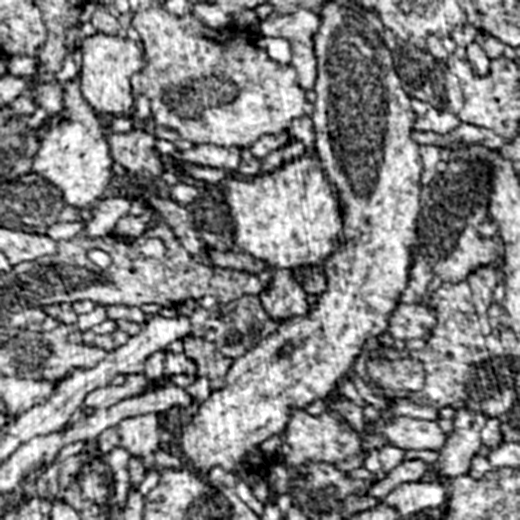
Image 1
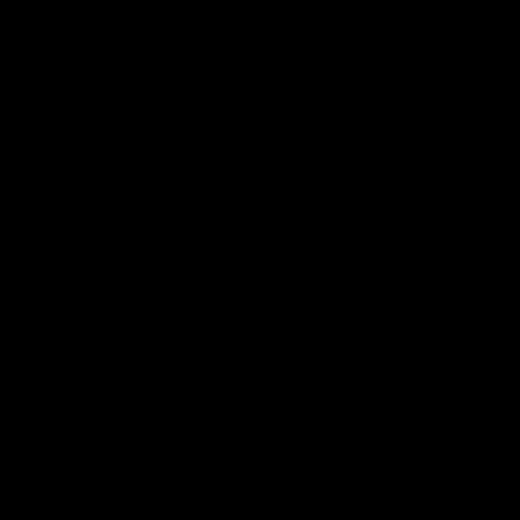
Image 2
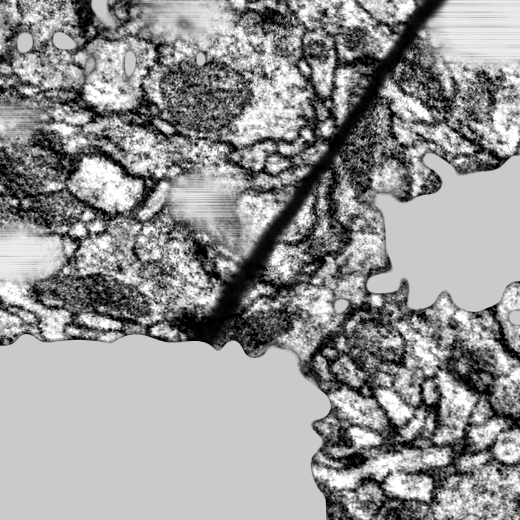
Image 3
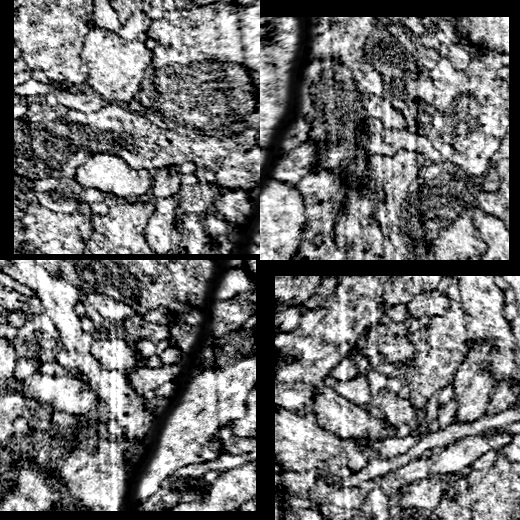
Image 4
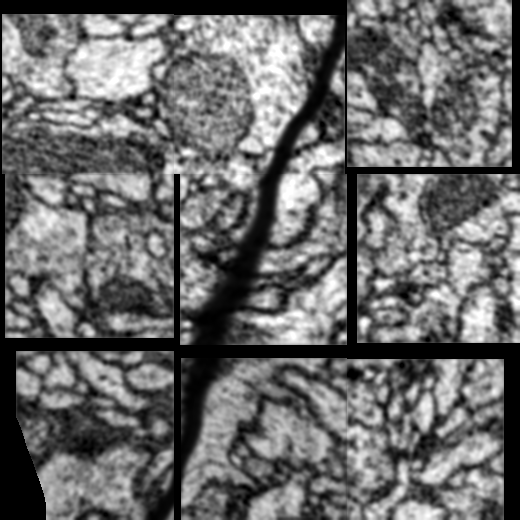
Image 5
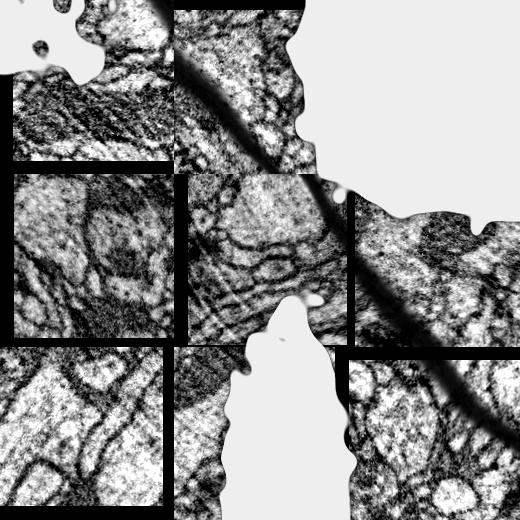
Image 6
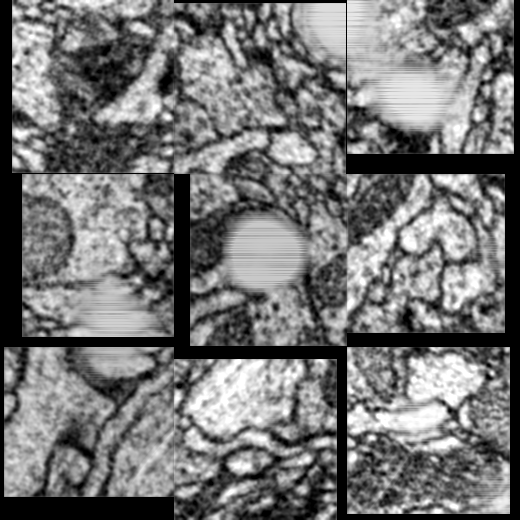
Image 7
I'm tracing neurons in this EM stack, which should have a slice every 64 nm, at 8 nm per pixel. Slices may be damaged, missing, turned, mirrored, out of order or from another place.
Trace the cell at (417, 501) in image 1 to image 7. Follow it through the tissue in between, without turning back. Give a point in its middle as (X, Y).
(291, 148)

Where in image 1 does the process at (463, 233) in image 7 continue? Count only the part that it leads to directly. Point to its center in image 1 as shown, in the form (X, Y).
(328, 439)

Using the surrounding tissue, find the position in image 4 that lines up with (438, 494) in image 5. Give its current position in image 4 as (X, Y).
(465, 475)

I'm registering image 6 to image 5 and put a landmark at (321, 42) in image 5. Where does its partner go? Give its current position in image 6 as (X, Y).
(282, 35)

